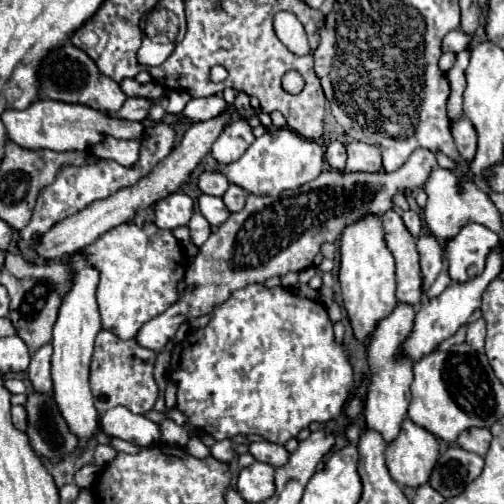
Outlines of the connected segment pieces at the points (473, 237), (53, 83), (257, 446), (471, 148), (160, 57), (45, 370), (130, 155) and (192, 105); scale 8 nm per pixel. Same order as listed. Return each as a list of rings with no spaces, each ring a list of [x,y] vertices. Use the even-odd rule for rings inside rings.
[[[476,222],[464,224],[454,238],[444,244],[446,264],[452,282],[466,282],[484,270],[488,252],[500,242],[498,234]],[[468,268],[474,272],[468,274]]]
[[[66,42],[60,48],[50,50],[46,58],[42,60],[38,68],[38,92],[40,92],[40,98],[52,98],[52,100],[72,102],[72,104],[86,104],[90,108],[106,110],[106,112],[120,110],[120,106],[126,100],[126,94],[120,90],[120,86],[112,78],[98,72],[98,66],[94,64],[94,60],[80,48],[72,46],[70,42]]]
[[[260,440],[260,442],[252,442],[248,446],[248,452],[260,460],[260,462],[266,462],[270,464],[272,468],[280,468],[288,462],[288,452],[284,446],[280,444],[274,444],[274,442],[268,442],[268,440]]]
[[[466,116],[456,118],[456,122],[452,122],[452,136],[454,136],[454,144],[460,152],[460,156],[466,162],[470,162],[476,152],[476,130],[474,130],[472,122]]]
[[[148,38],[142,40],[142,46],[138,50],[138,62],[146,66],[160,66],[166,62],[166,58],[172,54],[174,46],[148,46],[152,44]]]
[[[50,342],[32,354],[28,378],[32,382],[32,390],[36,390],[38,394],[48,394],[54,390],[52,378],[50,378],[50,368],[52,368],[50,356],[52,356],[52,344]]]
[[[106,136],[104,142],[92,146],[92,152],[98,158],[114,160],[124,168],[132,168],[140,158],[140,142],[138,140],[118,140],[118,138]]]
[[[206,96],[206,98],[192,98],[186,108],[184,116],[192,122],[202,122],[208,118],[216,118],[216,114],[224,114],[228,110],[228,102],[222,96]]]

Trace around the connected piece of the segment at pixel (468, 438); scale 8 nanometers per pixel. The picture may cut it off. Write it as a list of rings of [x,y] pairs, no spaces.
[[[464,430],[464,434],[460,434],[460,438],[456,440],[460,448],[468,450],[468,452],[474,452],[478,456],[484,456],[488,452],[488,446],[492,442],[492,434],[490,430]]]

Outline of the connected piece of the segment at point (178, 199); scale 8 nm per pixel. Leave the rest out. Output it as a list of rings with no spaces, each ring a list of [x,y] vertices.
[[[174,192],[174,194],[168,194],[166,198],[158,200],[154,206],[156,206],[156,222],[154,224],[158,228],[174,230],[178,226],[188,224],[190,216],[192,216],[194,202],[188,194]]]

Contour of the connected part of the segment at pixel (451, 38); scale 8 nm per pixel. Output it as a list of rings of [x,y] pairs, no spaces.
[[[452,30],[444,36],[444,42],[442,42],[442,48],[444,52],[460,52],[460,50],[466,50],[472,42],[472,34],[464,34],[462,30]]]

